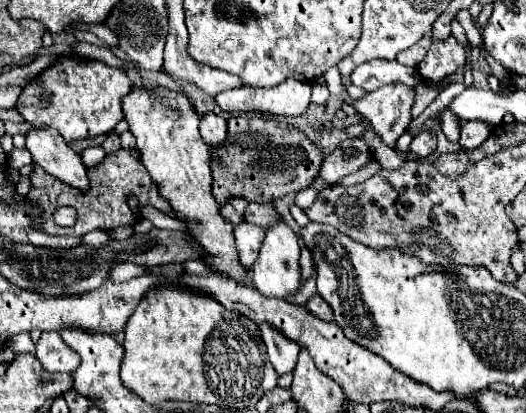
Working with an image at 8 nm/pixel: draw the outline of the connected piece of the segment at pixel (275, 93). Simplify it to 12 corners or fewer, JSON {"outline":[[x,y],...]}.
{"outline":[[284,80],[274,88],[220,92],[224,112],[300,116],[310,84]]}

